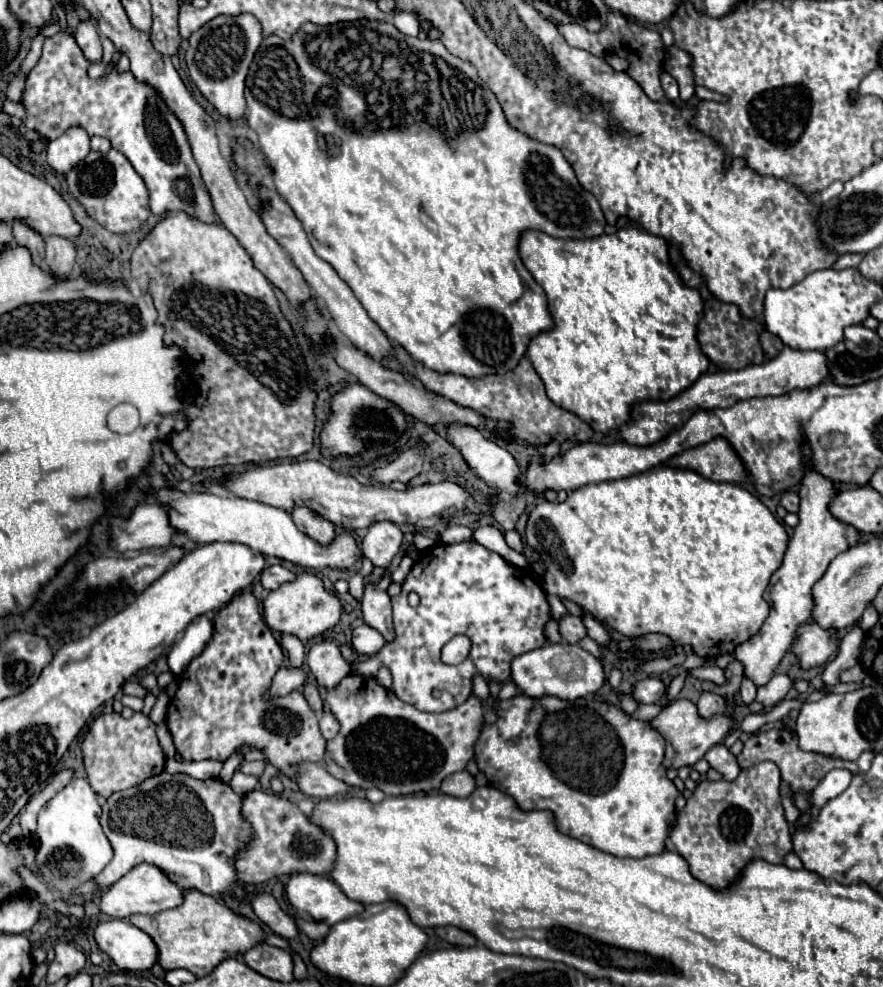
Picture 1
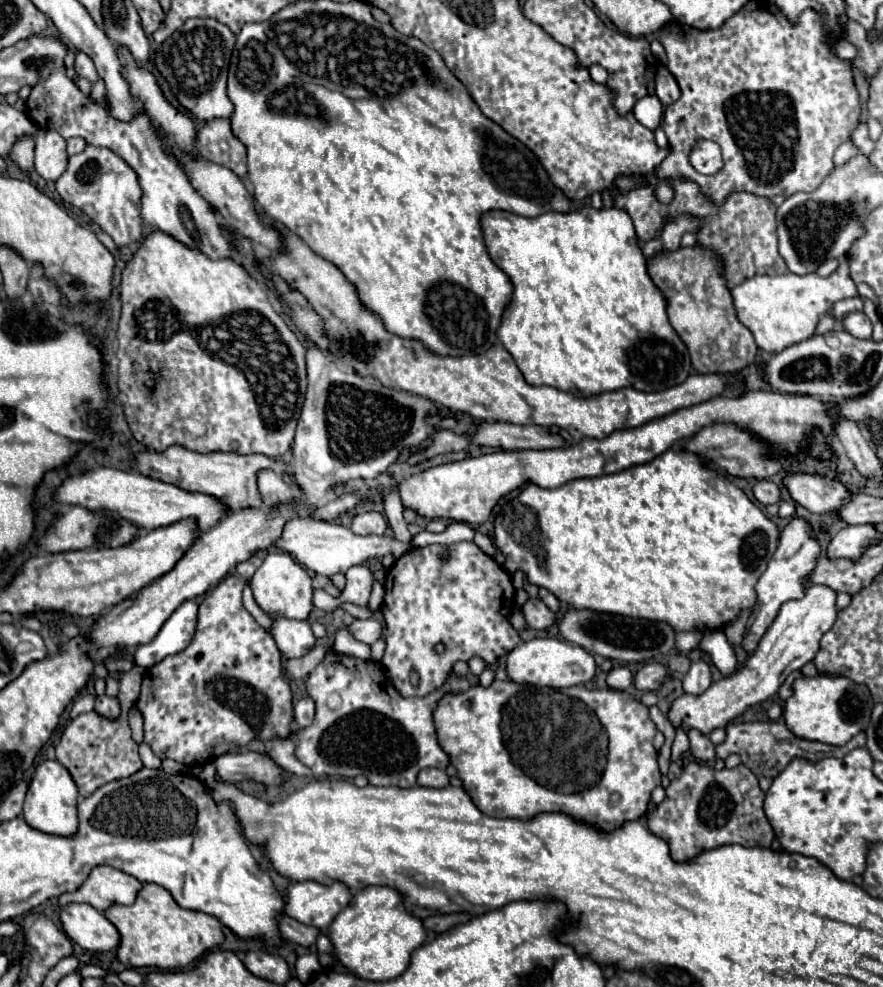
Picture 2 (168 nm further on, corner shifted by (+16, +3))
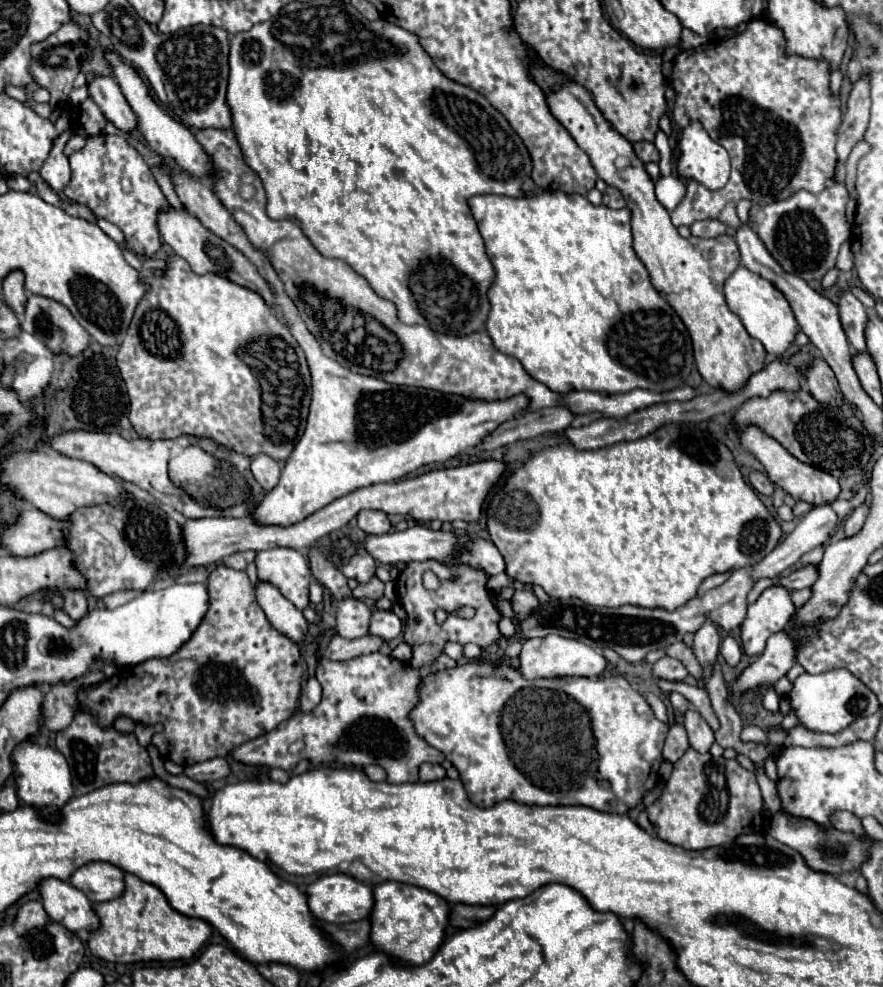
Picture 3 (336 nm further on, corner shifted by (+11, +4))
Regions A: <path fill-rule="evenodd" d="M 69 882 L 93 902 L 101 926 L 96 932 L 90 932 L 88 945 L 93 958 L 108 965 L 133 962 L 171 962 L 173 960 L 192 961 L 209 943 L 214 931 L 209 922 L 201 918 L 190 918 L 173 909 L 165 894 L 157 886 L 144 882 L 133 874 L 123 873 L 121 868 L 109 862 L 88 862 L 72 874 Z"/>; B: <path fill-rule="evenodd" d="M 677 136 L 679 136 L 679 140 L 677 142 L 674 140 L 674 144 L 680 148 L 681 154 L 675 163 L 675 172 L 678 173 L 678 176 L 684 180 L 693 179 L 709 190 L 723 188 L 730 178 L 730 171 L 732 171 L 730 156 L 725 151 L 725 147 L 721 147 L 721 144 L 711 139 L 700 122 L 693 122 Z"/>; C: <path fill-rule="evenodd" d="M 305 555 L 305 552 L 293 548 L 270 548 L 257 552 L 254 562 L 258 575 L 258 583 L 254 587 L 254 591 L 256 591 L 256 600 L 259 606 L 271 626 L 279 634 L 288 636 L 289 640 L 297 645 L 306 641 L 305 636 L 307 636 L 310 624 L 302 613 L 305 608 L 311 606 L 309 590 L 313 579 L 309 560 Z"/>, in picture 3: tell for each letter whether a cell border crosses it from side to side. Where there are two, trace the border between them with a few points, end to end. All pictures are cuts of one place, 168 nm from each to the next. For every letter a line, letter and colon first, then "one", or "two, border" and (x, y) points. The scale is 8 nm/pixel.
A: two, border (124, 873), (125, 887), (122, 894), (107, 901), (97, 902), (94, 905)
B: one
C: two, border (258, 581), (263, 580), (274, 585), (301, 611)

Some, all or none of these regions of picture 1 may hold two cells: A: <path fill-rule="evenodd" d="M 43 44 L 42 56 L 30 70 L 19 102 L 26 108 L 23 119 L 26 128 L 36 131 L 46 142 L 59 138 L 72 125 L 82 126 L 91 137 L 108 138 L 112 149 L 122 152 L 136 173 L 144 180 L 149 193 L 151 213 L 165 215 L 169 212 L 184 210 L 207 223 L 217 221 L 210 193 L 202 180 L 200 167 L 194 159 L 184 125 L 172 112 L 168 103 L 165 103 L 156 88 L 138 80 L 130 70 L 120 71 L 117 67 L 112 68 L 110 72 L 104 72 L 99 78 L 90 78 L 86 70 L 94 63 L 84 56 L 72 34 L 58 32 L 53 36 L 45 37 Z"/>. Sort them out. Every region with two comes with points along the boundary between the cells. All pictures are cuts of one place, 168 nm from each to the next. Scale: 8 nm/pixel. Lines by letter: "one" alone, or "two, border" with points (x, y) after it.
A: one

